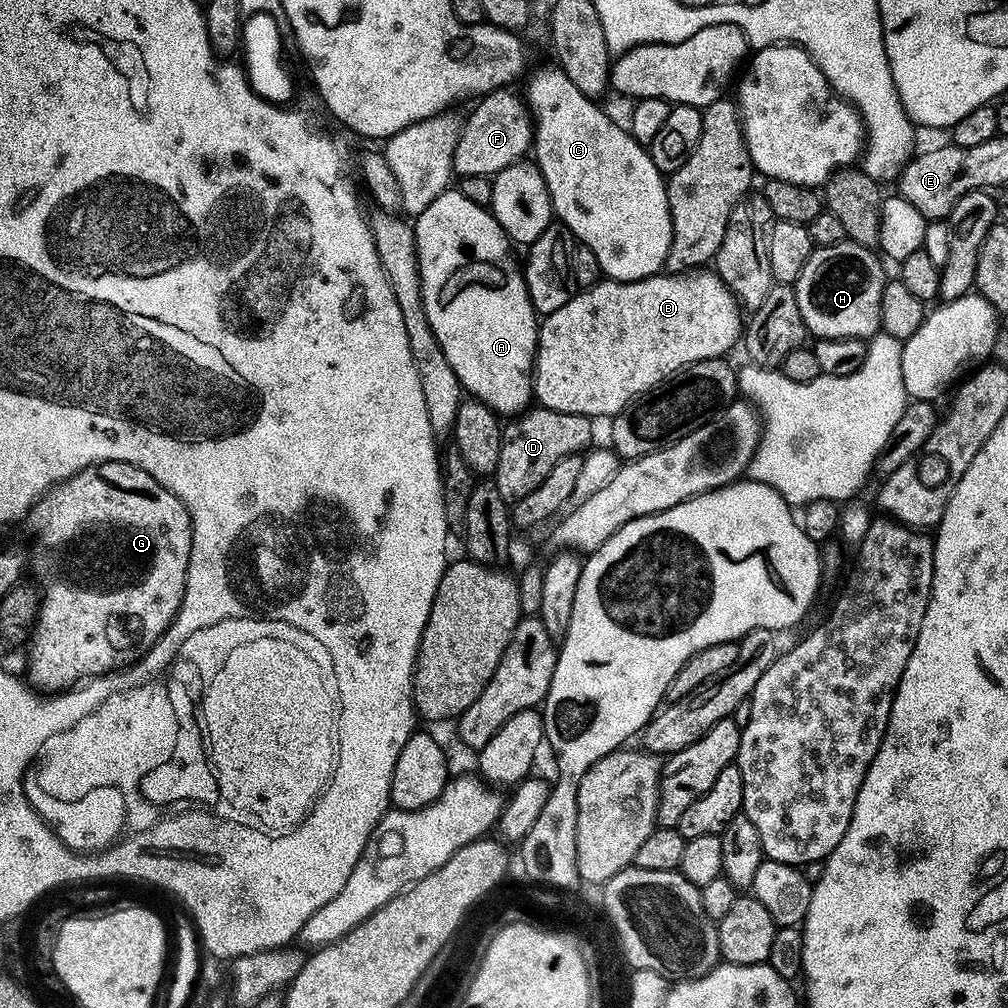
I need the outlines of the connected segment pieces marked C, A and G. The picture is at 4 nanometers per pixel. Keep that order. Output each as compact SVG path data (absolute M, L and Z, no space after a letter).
M558 66L551 67L540 68L532 77L527 77L526 107L534 121L534 163L542 170L542 178L546 178L555 219L573 237L576 235L581 245L594 252L607 279L634 282L657 275L667 265L672 245L672 211L665 173L654 166L647 147L639 144L625 125L623 128L615 124L596 105L599 103L582 94L566 78L564 71Z
M447 190L434 198L430 206L427 206L426 210L423 210L419 216L415 217L414 229L416 234L417 264L421 274L421 296L425 306L426 318L429 320L430 330L433 331L434 338L441 344L442 353L445 354L451 369L457 375L460 387L471 399L480 401L501 417L515 417L529 407L530 401L534 396L532 390L532 364L536 361L538 313L535 306L530 302L530 294L526 290L526 282L524 281L521 265L518 260L516 264L515 258L512 257L512 251L514 251L512 241L504 233L502 226L498 226L498 222L493 218L488 208L483 208L474 202L470 202L470 198L466 198L459 190Z
M107 460L101 464L91 464L89 468L83 468L81 472L75 472L70 478L66 478L61 484L49 488L27 512L27 520L29 530L36 535L36 564L40 567L38 584L42 589L40 610L30 629L30 639L26 644L29 676L27 679L31 687L44 694L59 694L89 678L126 668L130 664L135 664L141 656L145 656L160 641L162 634L166 634L182 606L192 549L192 519L188 516L183 502L174 494L170 494L170 490L162 487L153 476L146 474L146 470L134 464Z

